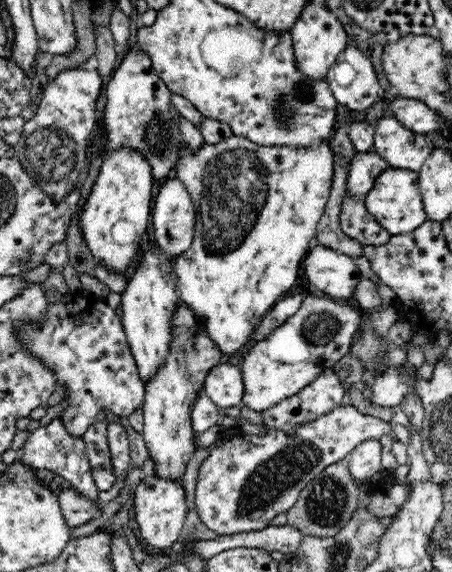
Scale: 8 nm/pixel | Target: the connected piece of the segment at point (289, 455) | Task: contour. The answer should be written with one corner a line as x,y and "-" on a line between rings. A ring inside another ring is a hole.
343,405
319,418
297,425
289,431
266,426
262,435
235,434
229,440
212,443
209,456
205,458
198,471
195,486
195,508
201,522
219,536
257,532
270,527
272,520
279,514
287,513
299,499
301,490
309,484
324,468
339,460
344,460
357,445
365,440
380,439
383,435
393,438
394,425
380,418
359,412
354,406

